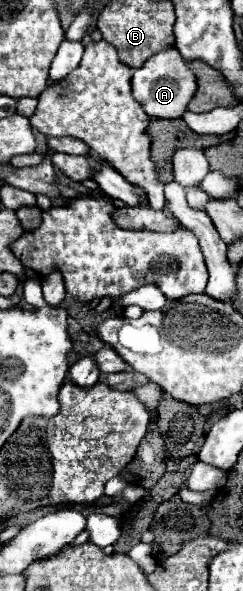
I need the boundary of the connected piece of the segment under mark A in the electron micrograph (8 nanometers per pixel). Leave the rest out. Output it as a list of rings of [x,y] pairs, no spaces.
[[[176,48],[154,54],[132,76],[132,94],[150,118],[180,118],[196,92],[196,76]]]

